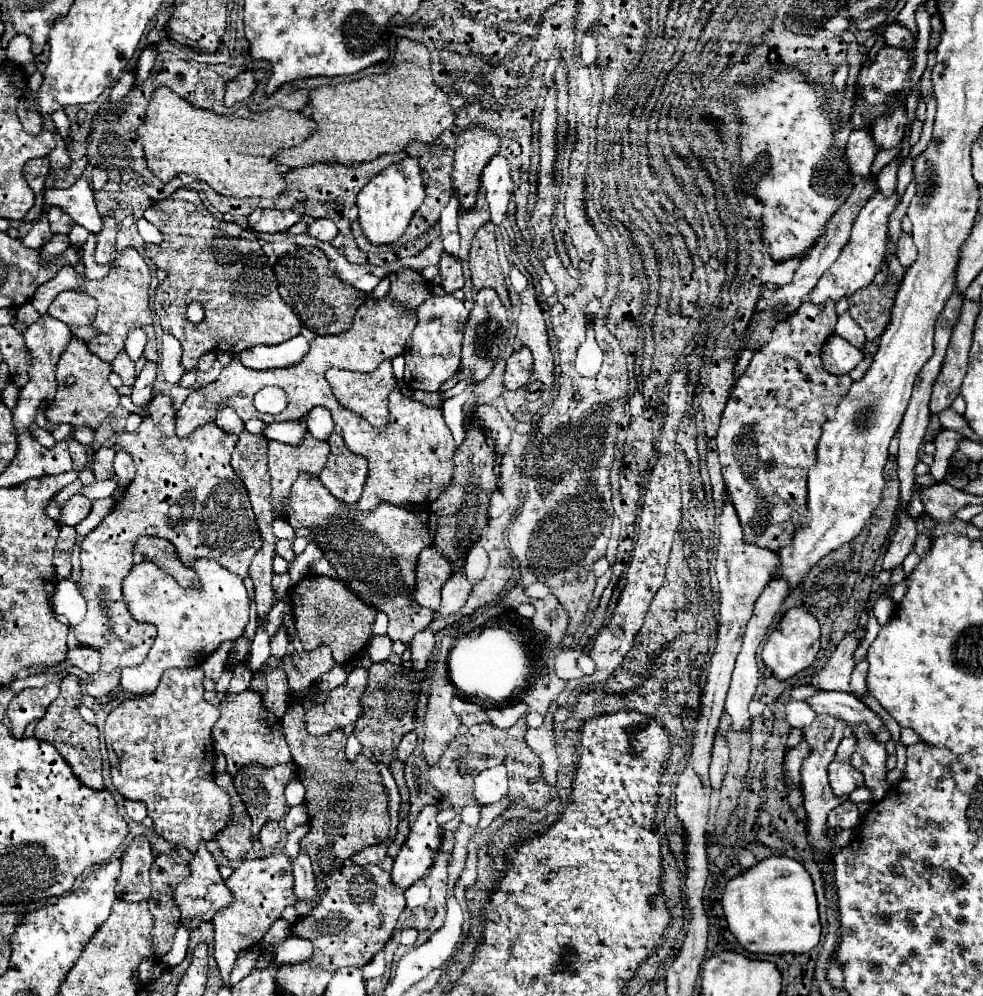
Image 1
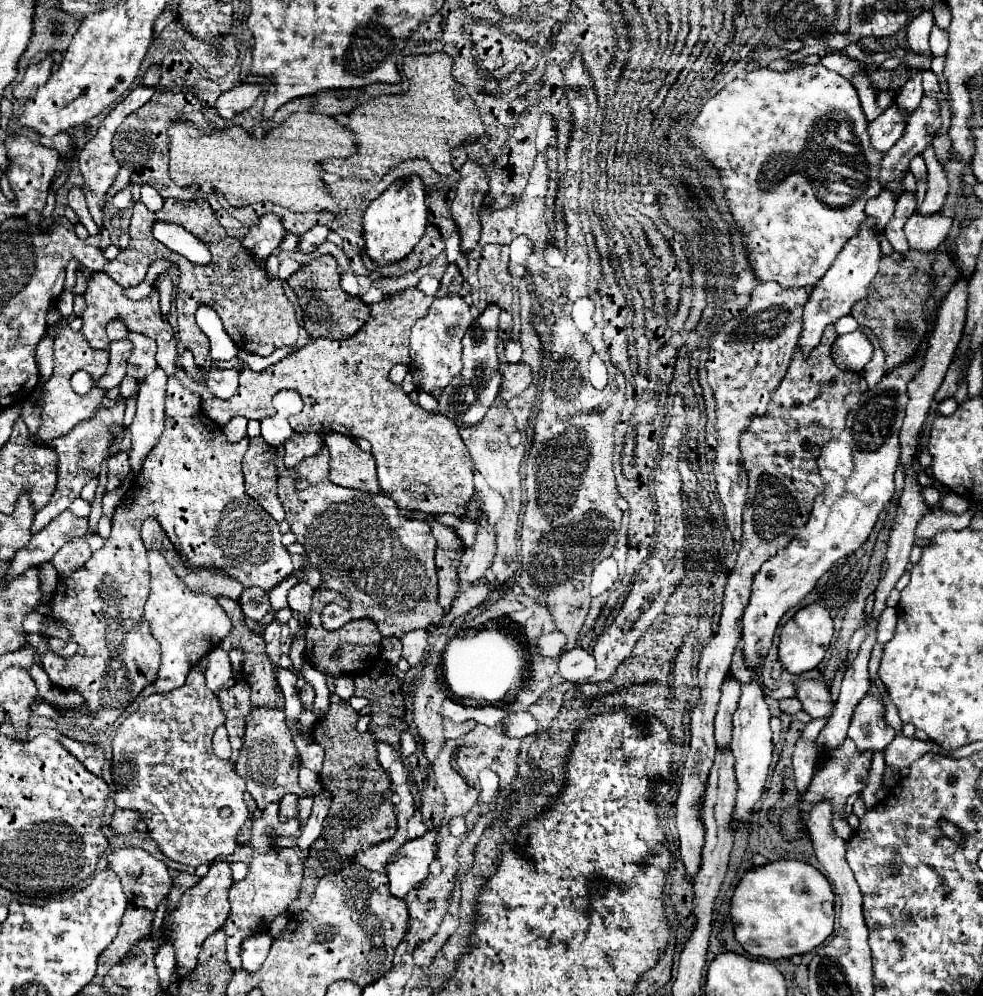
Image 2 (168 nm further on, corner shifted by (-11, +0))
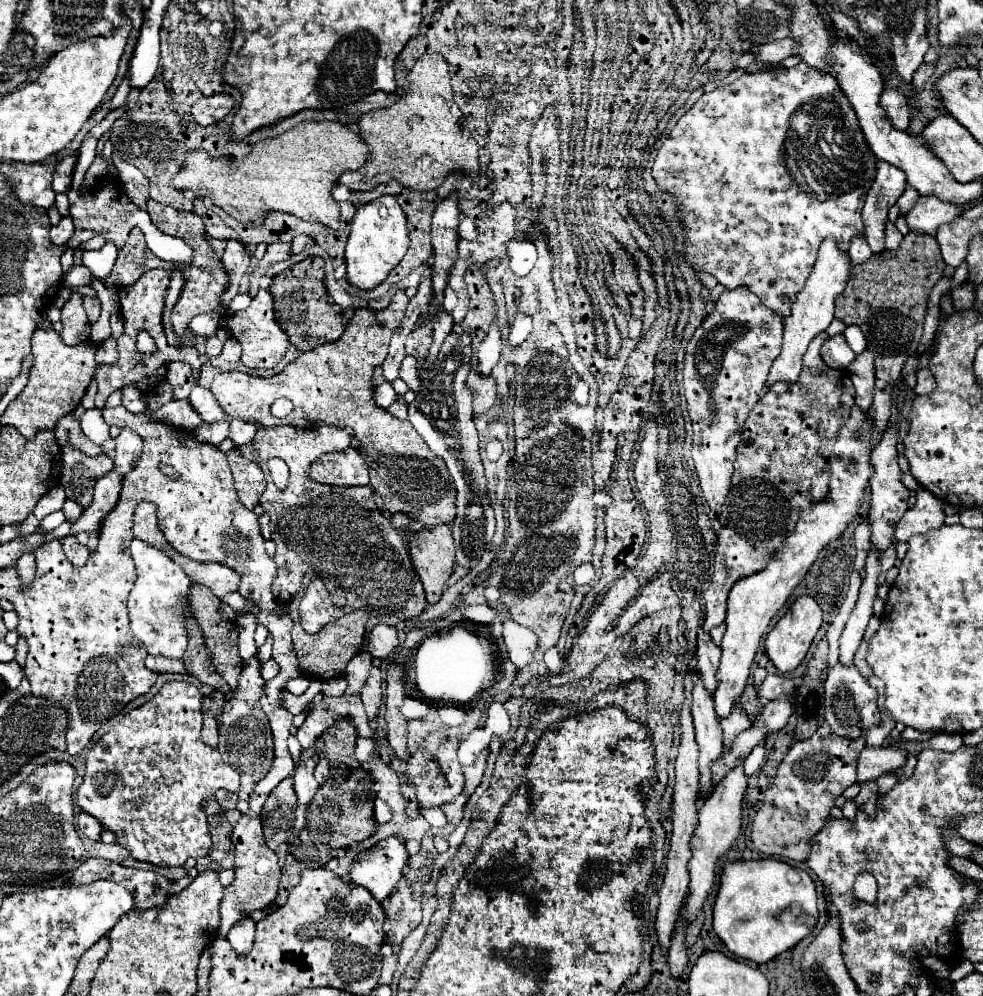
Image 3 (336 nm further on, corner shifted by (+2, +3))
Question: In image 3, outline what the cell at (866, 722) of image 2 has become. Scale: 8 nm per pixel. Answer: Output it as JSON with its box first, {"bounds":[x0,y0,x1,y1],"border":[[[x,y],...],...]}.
{"bounds":[825,664,881,740],"border":[[[837,664],[829,670],[825,680],[825,722],[831,726],[831,730],[837,736],[857,740],[867,734],[873,726],[881,722],[879,710],[877,710],[877,690],[869,686],[869,682],[859,674],[859,670],[853,668],[841,668]]]}

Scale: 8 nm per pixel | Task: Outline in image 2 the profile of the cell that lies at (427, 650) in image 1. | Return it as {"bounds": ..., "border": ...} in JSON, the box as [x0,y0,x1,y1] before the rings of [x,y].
{"bounds":[400,629,428,667],"border":[[[424,629],[408,631],[400,641],[402,641],[402,657],[412,667],[418,665],[418,663],[422,663],[422,655],[424,655],[426,643],[428,643],[428,633]]]}

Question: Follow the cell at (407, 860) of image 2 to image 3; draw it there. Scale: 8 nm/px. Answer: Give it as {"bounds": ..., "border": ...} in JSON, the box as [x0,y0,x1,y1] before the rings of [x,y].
{"bounds":[349,836,409,902],"border":[[[391,836],[377,842],[373,848],[359,852],[349,876],[351,882],[365,886],[381,902],[401,880],[407,862],[409,852],[405,842],[401,842],[397,836]]]}

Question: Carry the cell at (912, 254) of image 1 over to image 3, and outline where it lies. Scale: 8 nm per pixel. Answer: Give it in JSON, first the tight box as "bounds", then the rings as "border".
{"bounds":[905,196,963,236],"border":[[[919,196],[917,204],[905,214],[905,220],[911,232],[935,236],[937,228],[951,222],[961,214],[961,210],[963,206],[937,200],[935,196]]]}

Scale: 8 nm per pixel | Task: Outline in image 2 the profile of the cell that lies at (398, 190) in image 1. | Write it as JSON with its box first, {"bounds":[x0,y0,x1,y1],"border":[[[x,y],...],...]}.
{"bounds":[364,177,428,265],"border":[[[412,177],[404,183],[390,185],[378,199],[374,199],[366,213],[364,213],[364,241],[366,241],[366,255],[376,265],[390,265],[406,255],[418,245],[428,225],[428,211],[426,211],[426,195],[420,177]]]}

